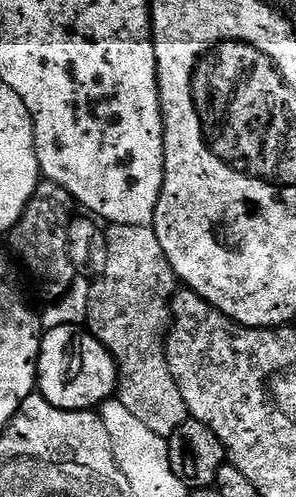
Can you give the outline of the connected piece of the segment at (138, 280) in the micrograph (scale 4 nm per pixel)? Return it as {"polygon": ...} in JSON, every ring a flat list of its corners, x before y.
{"polygon":[[112,224,105,229,105,233,106,241,108,242,108,266,104,266,104,274,89,285,90,293,86,296,86,322,84,324,91,335,95,336,110,352,111,358,117,364,117,399,121,400,124,406,128,406,128,410,132,410,132,414,136,414,136,418,140,418,140,422,144,422,144,426,148,426,148,430,152,430,152,434,160,434,168,438,188,419,186,403,180,394,180,386,176,386,176,378,172,378,172,370,166,361,166,337,172,323,172,297,176,291,176,277,168,258,164,254,164,250,160,246,160,242,156,238,153,227,145,228,144,226]]}

